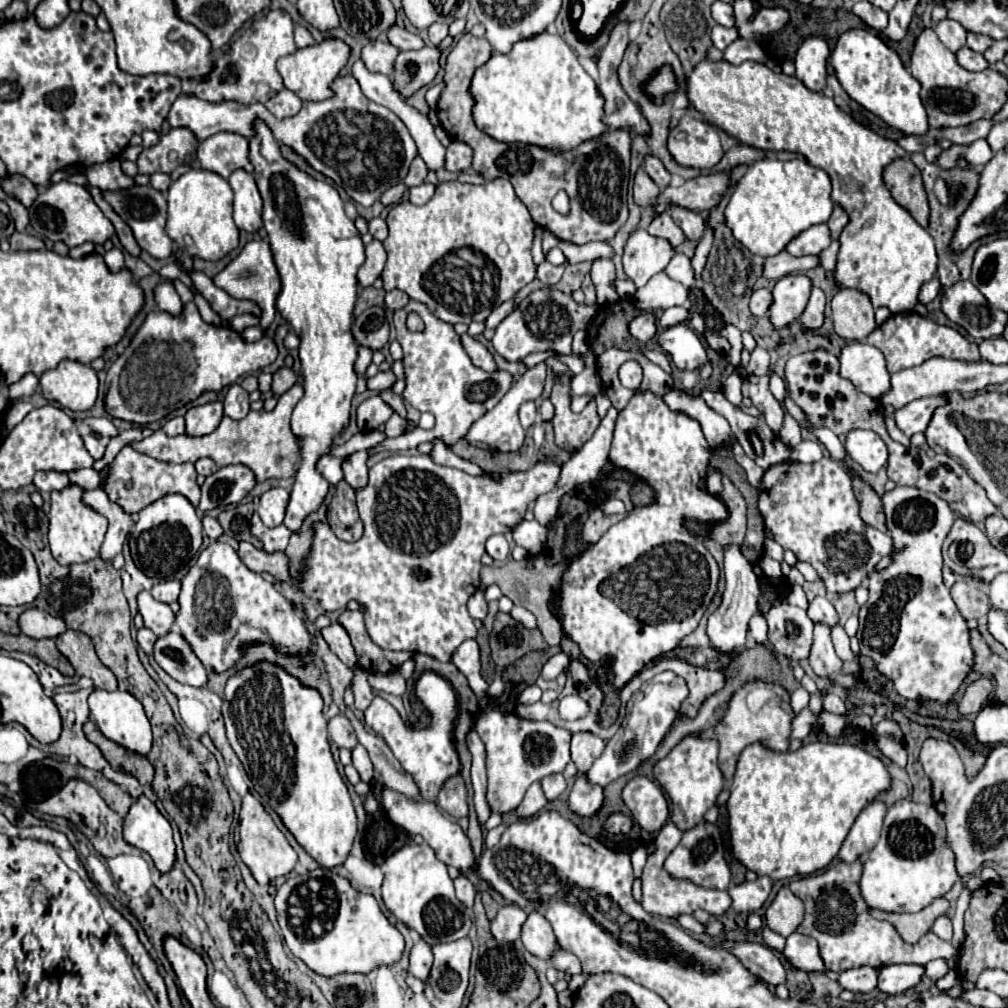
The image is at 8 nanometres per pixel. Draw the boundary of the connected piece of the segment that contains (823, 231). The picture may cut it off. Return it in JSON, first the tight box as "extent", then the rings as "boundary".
{"extent":[786,223,832,255],"boundary":[[[826,223],[814,225],[806,231],[802,231],[802,235],[794,237],[786,251],[790,251],[790,255],[818,255],[820,251],[824,251],[830,245],[832,237],[830,237],[830,229]]]}

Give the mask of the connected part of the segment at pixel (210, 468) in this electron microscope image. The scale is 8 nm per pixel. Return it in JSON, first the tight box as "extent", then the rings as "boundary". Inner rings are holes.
{"extent":[196,459,216,477],"boundary":[[[198,459],[196,461],[196,471],[198,471],[198,475],[204,475],[204,477],[208,477],[208,475],[212,475],[212,473],[216,473],[216,463],[212,461],[212,459]]]}

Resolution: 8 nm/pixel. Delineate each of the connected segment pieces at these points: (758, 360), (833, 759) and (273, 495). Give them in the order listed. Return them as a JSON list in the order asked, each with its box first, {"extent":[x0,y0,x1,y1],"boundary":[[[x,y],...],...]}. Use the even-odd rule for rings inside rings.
[{"extent":[746,347,770,375],"boundary":[[[756,347],[752,351],[752,357],[750,357],[746,371],[750,375],[768,375],[768,367],[770,367],[770,356],[764,355],[764,349]]]},{"extent":[728,741,890,881],"boundary":[[[814,741],[792,753],[774,753],[762,745],[750,745],[738,759],[728,799],[732,855],[744,863],[746,869],[766,875],[772,881],[812,875],[836,857],[860,811],[886,791],[890,791],[886,765],[856,745]]]},{"extent":[256,487,290,527],"boundary":[[[280,487],[262,493],[256,513],[260,515],[260,519],[266,527],[278,527],[282,523],[288,499],[290,499],[290,493]]]}]

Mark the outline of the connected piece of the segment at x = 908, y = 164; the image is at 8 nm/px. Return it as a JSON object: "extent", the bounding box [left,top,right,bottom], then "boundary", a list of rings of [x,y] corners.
{"extent":[882,159,928,227],"boundary":[[[894,159],[882,171],[882,181],[894,201],[904,207],[922,227],[928,227],[928,201],[922,175],[910,159]]]}

